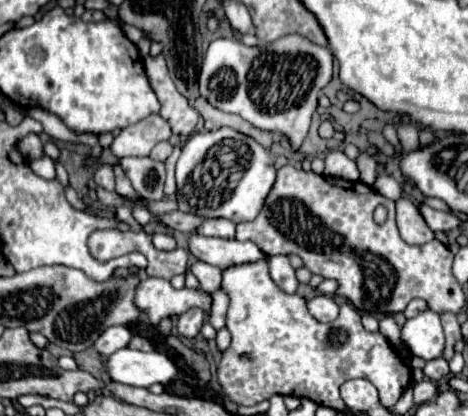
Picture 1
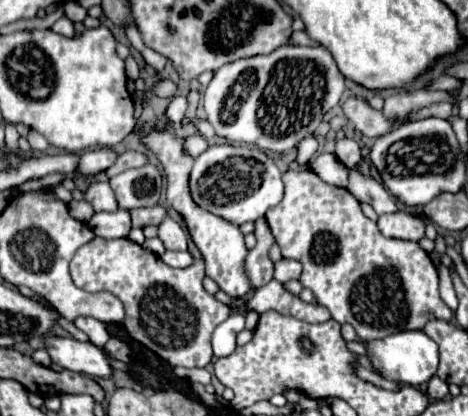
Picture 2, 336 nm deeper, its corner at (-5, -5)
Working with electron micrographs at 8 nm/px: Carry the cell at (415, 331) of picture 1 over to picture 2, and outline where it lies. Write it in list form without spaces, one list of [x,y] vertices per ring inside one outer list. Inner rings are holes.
[[[404,330],[398,334],[390,334],[386,338],[378,338],[366,344],[368,350],[368,358],[372,362],[372,366],[376,368],[376,372],[392,382],[398,384],[408,384],[408,386],[420,386],[424,382],[428,382],[438,368],[438,350],[436,350],[436,342],[432,342],[432,338],[428,338],[424,332],[420,330]]]

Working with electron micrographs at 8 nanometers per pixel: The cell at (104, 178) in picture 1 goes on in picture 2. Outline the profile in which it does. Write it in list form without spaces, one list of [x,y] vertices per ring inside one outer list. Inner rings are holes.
[[[94,180],[84,192],[84,200],[88,200],[96,212],[102,212],[102,210],[116,212],[118,210],[118,202],[114,198],[114,192],[108,180]]]

